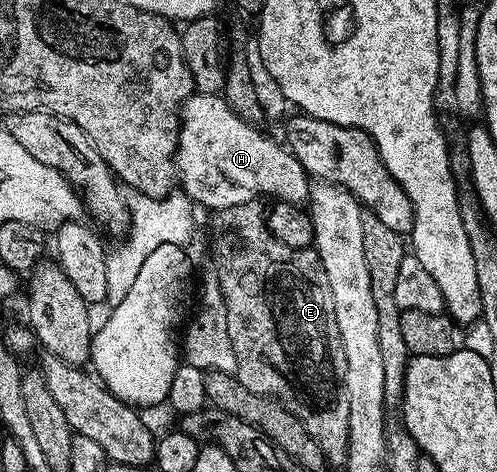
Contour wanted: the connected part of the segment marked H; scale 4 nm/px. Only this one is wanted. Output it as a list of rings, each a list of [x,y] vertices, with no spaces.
[[[194,92],[192,97],[185,100],[179,110],[181,127],[177,139],[177,176],[184,196],[193,202],[194,206],[201,205],[208,211],[220,211],[227,207],[246,204],[248,201],[273,197],[277,201],[286,201],[288,205],[301,207],[309,200],[310,174],[305,172],[299,159],[284,144],[264,137],[257,130],[256,124],[243,120],[225,102],[224,96],[216,93]]]

